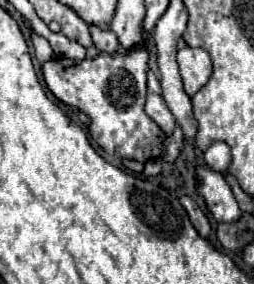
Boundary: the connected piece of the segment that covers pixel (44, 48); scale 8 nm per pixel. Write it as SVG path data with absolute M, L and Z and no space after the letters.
M23 16L23 22L25 22L25 26L27 26L27 30L31 32L31 42L33 42L33 50L35 50L35 58L39 60L39 62L45 62L45 60L49 60L49 58L53 58L53 50L51 50L51 46L49 46L49 42L43 38L43 36L39 36L35 30L33 30L33 26L31 26L31 22Z

